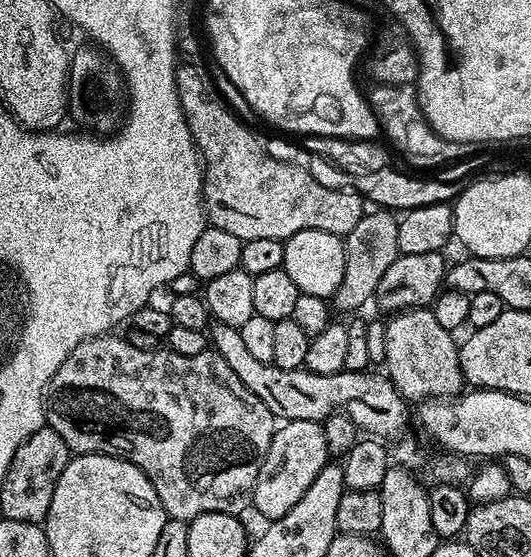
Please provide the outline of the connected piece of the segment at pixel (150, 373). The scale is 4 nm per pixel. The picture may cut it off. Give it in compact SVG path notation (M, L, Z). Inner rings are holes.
M103 335L88 339L76 346L64 359L60 371L56 371L56 375L50 381L49 389L44 394L46 425L56 430L60 439L64 439L64 443L68 443L68 447L75 454L103 453L109 457L123 457L125 461L131 461L133 465L140 467L140 471L144 471L152 487L156 487L156 495L160 495L160 503L167 518L189 523L196 515L204 515L208 511L241 514L243 512L241 509L245 505L247 508L253 502L256 475L260 475L260 467L268 455L268 447L274 438L276 418L272 411L248 389L243 374L232 371L225 359L215 351L207 351L200 355L176 355L165 347L141 349L140 346L133 345L122 337L114 336Z

